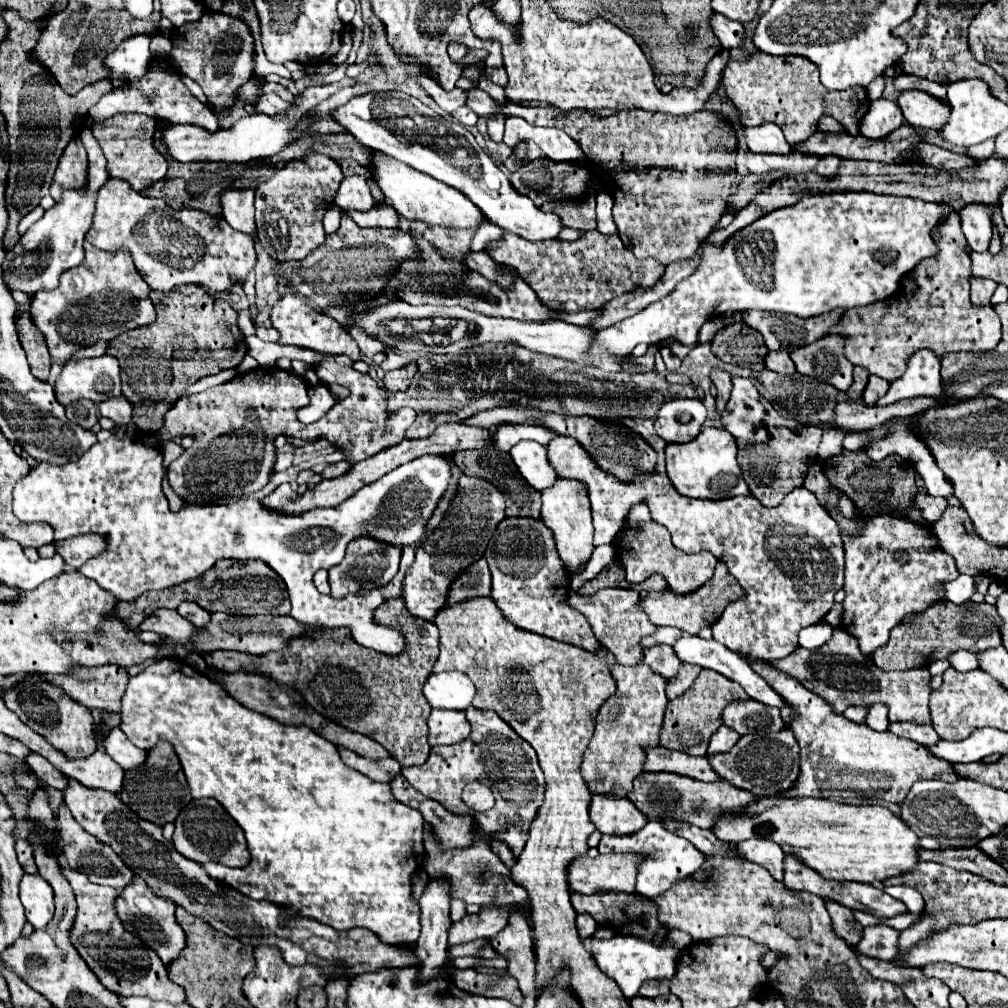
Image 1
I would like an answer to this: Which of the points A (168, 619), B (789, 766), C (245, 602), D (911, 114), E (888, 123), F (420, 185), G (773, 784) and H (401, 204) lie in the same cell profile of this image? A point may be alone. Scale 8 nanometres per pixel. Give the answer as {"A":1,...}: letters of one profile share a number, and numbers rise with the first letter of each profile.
{"A":1,"B":2,"C":3,"D":4,"E":5,"F":6,"G":2,"H":6}

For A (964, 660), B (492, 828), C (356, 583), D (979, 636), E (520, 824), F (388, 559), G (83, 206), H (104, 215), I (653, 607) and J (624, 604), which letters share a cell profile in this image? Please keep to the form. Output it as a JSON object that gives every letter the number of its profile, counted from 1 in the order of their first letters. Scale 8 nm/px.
{"A":1,"B":2,"C":3,"D":4,"E":2,"F":3,"G":5,"H":6,"I":7,"J":8}

